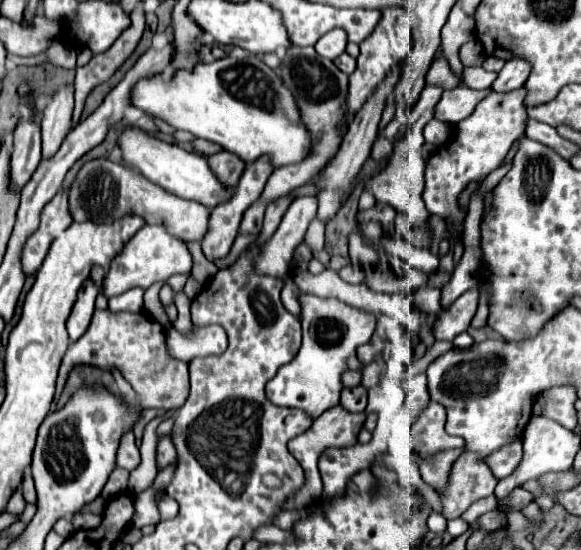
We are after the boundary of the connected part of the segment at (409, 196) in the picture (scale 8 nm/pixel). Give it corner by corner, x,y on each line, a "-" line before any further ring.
425,85
425,89
419,95
415,109
409,113
411,133
395,145
395,151
389,159
389,165
379,175
375,175
373,179
369,179
365,183
365,191
369,191
379,203
387,203
387,205
395,207
397,211
403,211
411,225
423,225
429,219
429,211
425,209
425,203
423,203
423,197
421,197
421,193
425,189
425,181
423,181
425,161
423,161
423,157
417,149
421,149
421,145
423,145
423,127
427,125
427,121
433,119
433,109
435,109
441,93
443,93
441,87

